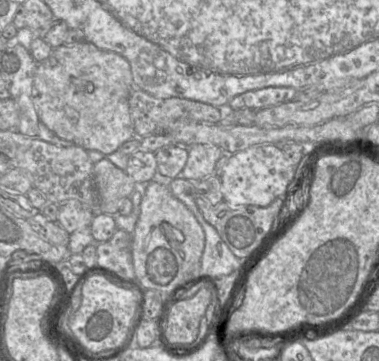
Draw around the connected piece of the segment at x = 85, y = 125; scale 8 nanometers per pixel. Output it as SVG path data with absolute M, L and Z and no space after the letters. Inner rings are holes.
M89 42L61 45L37 64L32 99L41 123L86 151L111 154L135 136L129 111L134 80L128 61Z

